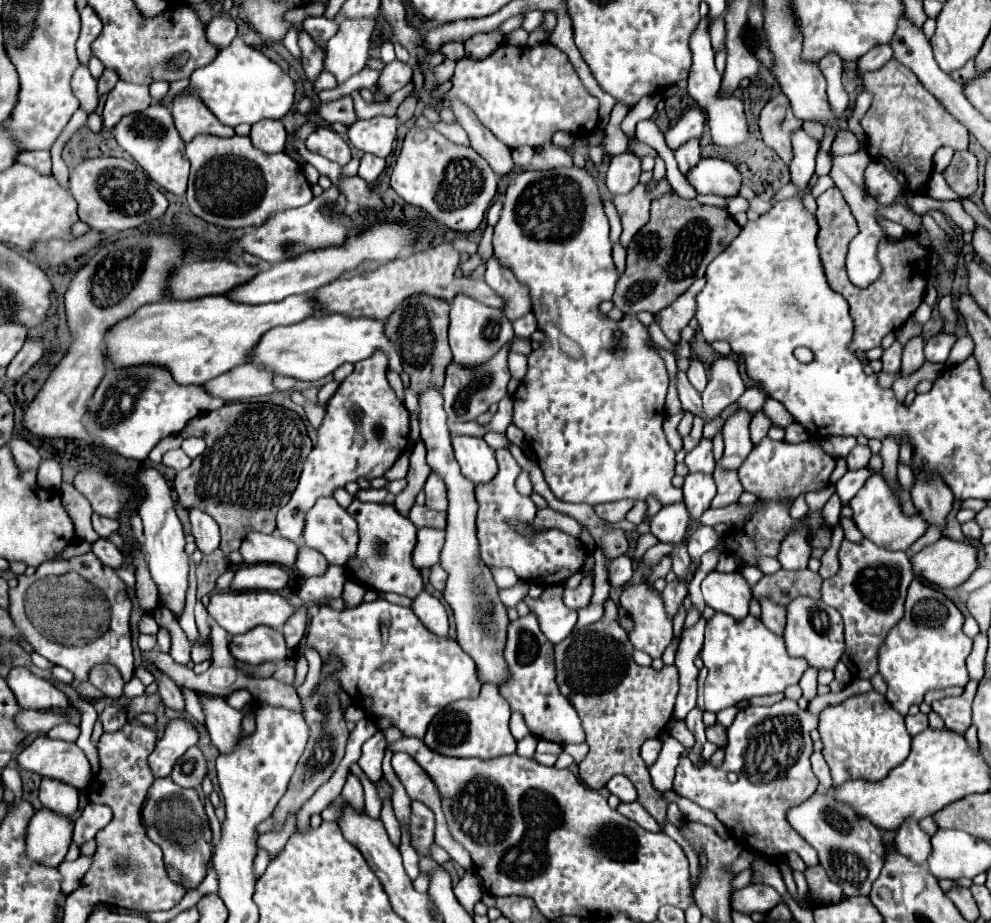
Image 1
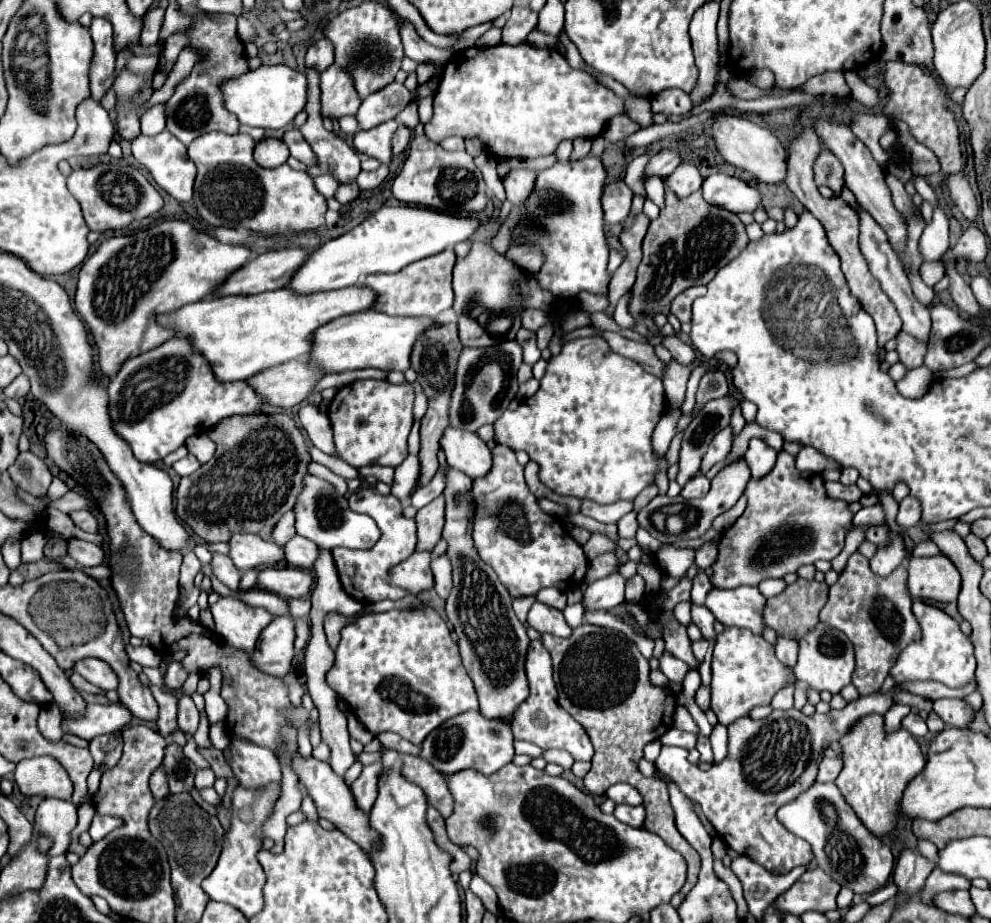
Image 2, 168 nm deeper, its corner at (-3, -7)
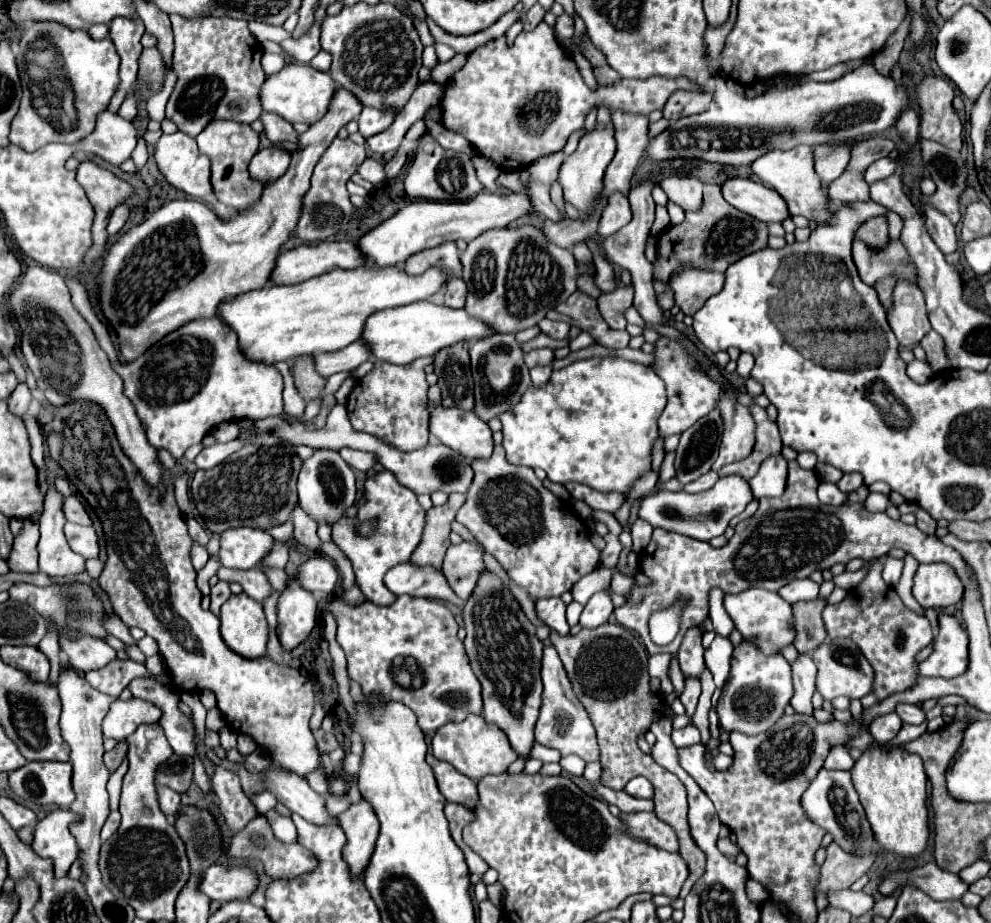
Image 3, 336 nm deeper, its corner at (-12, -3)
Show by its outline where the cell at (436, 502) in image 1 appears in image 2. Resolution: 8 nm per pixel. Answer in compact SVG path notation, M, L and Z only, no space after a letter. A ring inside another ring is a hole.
M439 496L435 498L431 504L427 504L425 508L421 508L415 516L417 522L417 550L423 552L431 552L437 542L441 540L441 530L443 530L443 516L445 516L445 498Z

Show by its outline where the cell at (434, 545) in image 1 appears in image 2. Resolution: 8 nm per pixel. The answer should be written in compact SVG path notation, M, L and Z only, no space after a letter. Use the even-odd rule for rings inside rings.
M415 552L391 570L391 582L409 592L411 596L417 596L423 590L431 590L433 574L429 564L431 564L431 552Z

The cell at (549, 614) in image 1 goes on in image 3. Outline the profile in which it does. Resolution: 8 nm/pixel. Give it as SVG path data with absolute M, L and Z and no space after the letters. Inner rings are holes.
M544 598L544 600L536 602L536 614L538 614L538 618L546 626L554 628L560 634L568 634L570 632L570 626L566 622L564 612L566 612L566 606L564 606L564 602L560 598Z

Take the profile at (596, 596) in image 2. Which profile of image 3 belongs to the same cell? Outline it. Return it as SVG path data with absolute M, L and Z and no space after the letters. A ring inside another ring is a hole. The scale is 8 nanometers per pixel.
M610 590L596 592L588 600L588 604L584 606L584 612L580 614L580 624L584 628L596 628L596 626L608 622L612 612L614 612L614 604L612 604L612 598L610 598Z

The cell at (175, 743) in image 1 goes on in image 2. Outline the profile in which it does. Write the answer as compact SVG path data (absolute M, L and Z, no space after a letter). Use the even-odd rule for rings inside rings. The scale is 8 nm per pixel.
M157 768L151 776L151 792L153 792L153 798L155 800L161 800L169 794L169 788L167 788L167 780L165 780L165 774L163 774L163 768Z

